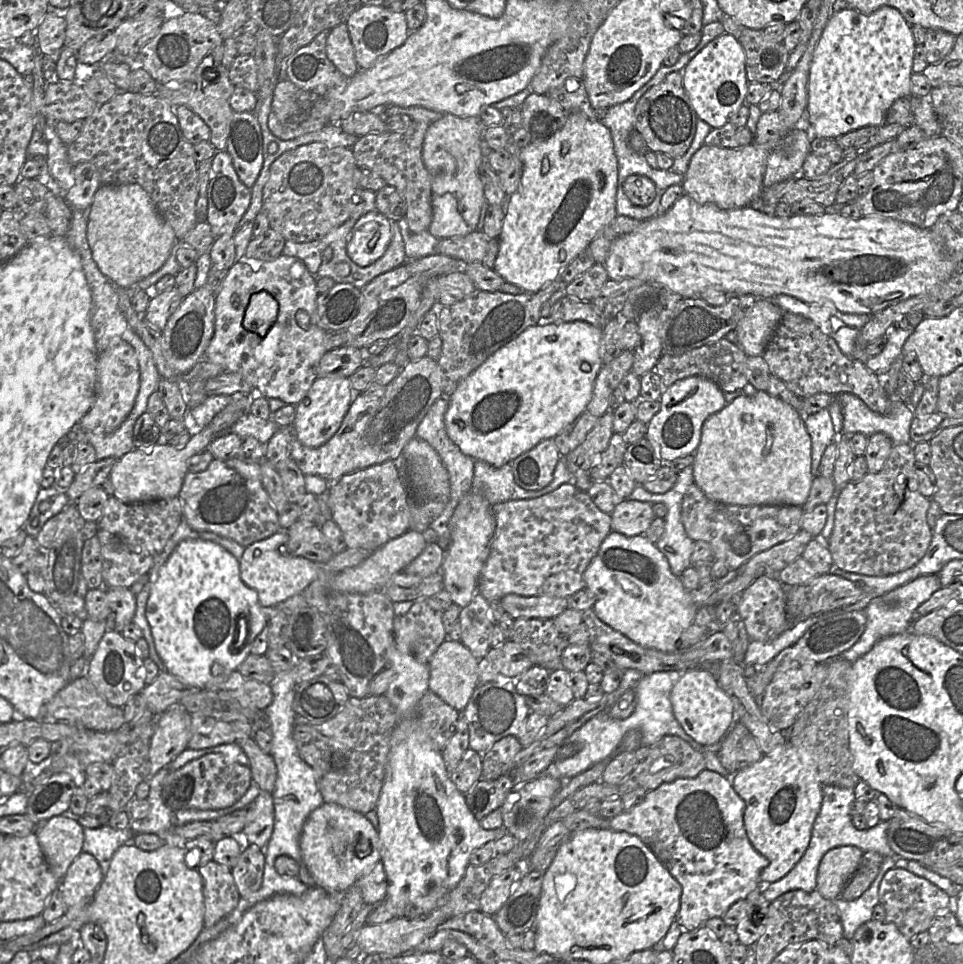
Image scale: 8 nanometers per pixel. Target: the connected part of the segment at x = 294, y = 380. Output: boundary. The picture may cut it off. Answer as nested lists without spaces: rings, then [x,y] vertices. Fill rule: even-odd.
[[[284,254],[271,261],[241,258],[229,268],[221,290],[215,296],[214,334],[202,360],[221,365],[226,372],[242,375],[253,387],[254,395],[267,399],[278,398],[286,404],[298,404],[316,379],[317,365],[327,352],[323,344],[326,330],[319,325],[317,296],[316,277],[308,271],[301,259]],[[260,291],[269,292],[278,302],[276,321],[264,337],[247,331],[242,324],[251,295]]]

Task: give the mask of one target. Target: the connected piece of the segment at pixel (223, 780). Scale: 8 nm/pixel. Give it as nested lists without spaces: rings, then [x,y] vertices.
[[[219,753],[206,754],[182,768],[170,771],[163,781],[162,797],[172,810],[218,810],[235,804],[252,784],[249,766],[242,765]]]

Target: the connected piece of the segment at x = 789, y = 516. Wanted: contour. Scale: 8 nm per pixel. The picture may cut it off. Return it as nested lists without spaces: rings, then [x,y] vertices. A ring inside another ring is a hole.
[[[692,483],[684,494],[681,520],[687,535],[693,540],[708,542],[714,558],[736,571],[750,558],[795,535],[801,529],[804,510],[793,505],[739,506],[708,498]]]

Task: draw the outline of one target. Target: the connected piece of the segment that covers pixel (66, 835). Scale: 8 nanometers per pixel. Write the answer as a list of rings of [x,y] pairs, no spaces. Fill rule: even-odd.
[[[70,814],[55,815],[36,829],[45,859],[60,881],[83,851],[84,830],[77,818]]]

